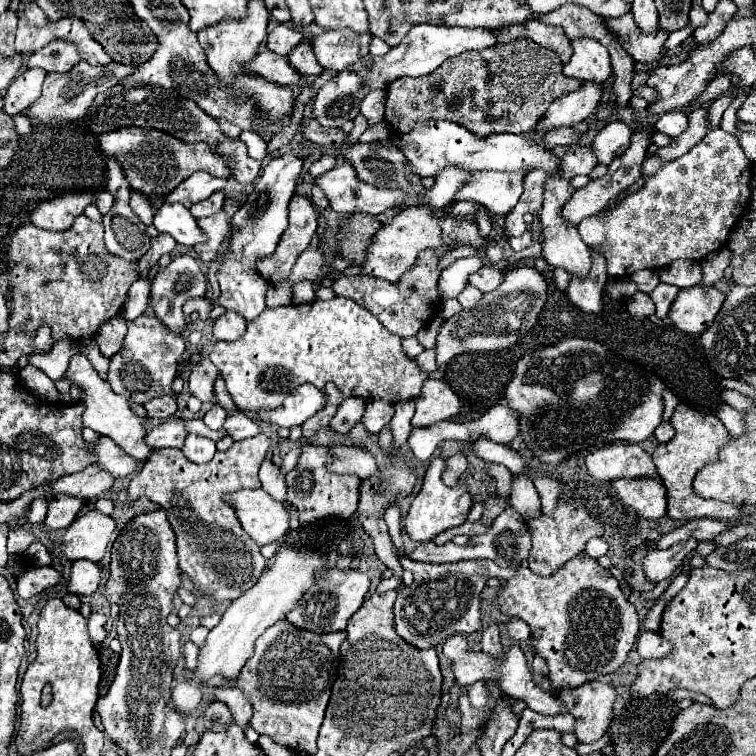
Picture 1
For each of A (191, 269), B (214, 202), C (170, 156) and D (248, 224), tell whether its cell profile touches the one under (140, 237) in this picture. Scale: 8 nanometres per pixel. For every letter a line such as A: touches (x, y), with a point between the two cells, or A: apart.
A: apart
B: apart
C: touches (123, 172)
D: apart

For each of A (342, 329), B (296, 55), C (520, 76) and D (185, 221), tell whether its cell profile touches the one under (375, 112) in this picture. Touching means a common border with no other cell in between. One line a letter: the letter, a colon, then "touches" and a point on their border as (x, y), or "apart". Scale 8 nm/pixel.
A: apart
B: apart
C: touches (385, 104)
D: apart

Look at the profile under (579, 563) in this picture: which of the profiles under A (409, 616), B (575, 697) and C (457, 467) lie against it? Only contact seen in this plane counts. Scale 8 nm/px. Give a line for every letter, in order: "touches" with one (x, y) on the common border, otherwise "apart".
A: touches (511, 576)
B: touches (576, 686)
C: apart

